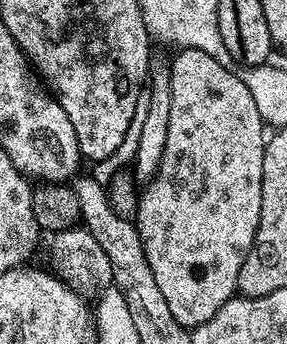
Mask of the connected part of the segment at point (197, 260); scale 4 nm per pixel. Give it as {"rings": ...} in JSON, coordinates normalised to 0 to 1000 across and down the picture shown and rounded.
{"rings":[[[620,145],[610,169],[589,172],[596,215],[596,285],[589,317],[585,390],[571,422],[568,462],[554,494],[523,529],[505,532],[491,555],[474,619],[481,683],[502,709],[502,744],[516,744],[516,767],[530,779],[530,802],[544,802],[544,837],[557,837],[571,872],[585,872],[585,898],[599,907],[599,930],[613,942],[672,953],[739,930],[798,866],[819,863],[829,843],[836,779],[850,779],[850,756],[885,706],[892,663],[906,651],[906,581],[913,578],[913,503],[920,500],[920,430],[930,381],[906,337],[906,314],[892,314],[892,291],[878,291],[878,267],[864,267],[864,244],[850,244],[840,212],[826,201],[767,186],[725,151],[693,145]]]}

